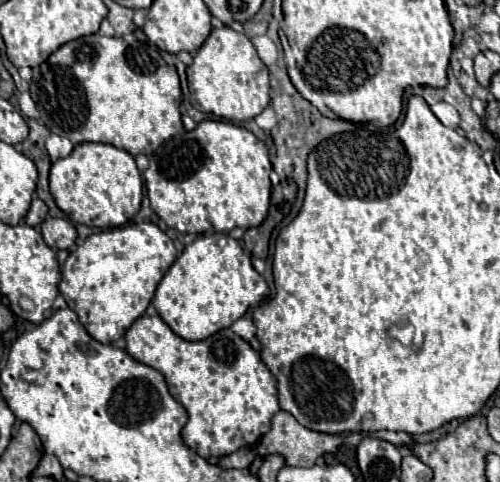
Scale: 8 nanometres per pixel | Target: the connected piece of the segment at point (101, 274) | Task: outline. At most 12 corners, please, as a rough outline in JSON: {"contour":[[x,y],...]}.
{"contour":[[152,222],[98,232],[60,294],[98,342],[140,318],[178,258]]}

